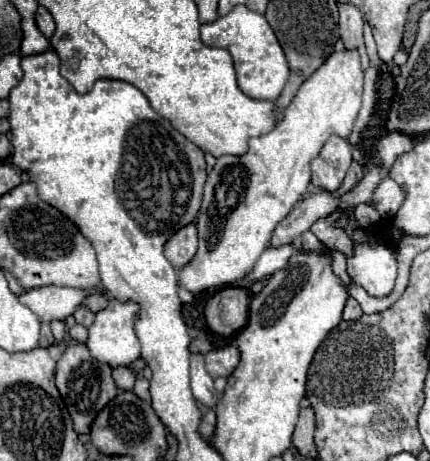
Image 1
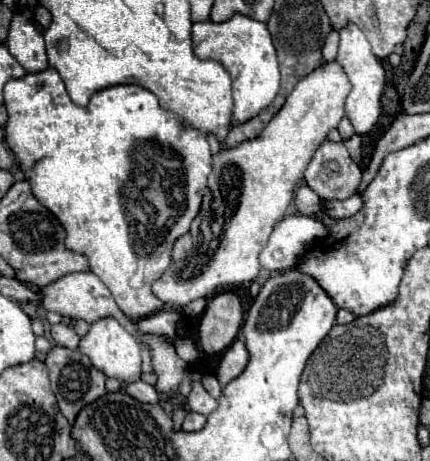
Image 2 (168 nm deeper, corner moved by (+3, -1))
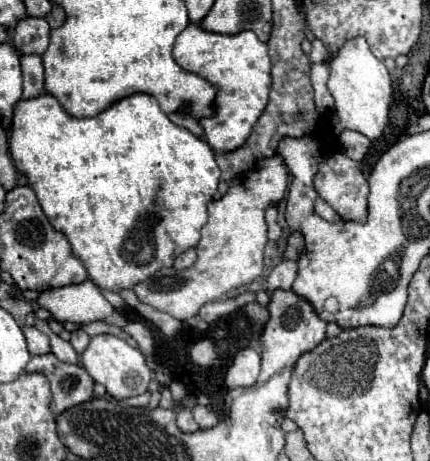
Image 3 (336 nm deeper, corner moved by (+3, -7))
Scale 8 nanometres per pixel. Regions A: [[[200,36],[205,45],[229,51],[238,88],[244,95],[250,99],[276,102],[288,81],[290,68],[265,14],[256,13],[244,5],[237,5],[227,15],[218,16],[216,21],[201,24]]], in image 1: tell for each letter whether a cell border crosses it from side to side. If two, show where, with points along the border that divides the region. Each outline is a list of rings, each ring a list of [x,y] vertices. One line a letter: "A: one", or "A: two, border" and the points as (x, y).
A: one

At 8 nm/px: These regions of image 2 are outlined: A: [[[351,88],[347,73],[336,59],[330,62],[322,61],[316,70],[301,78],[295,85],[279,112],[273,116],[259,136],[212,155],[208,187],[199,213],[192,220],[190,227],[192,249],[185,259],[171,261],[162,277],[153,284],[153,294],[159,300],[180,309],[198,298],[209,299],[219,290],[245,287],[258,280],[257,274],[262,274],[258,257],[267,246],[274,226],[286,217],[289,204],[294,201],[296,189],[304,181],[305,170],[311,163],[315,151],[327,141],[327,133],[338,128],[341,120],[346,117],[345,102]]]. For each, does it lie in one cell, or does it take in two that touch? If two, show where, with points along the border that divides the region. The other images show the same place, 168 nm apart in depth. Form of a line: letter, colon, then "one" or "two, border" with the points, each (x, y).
A: one

